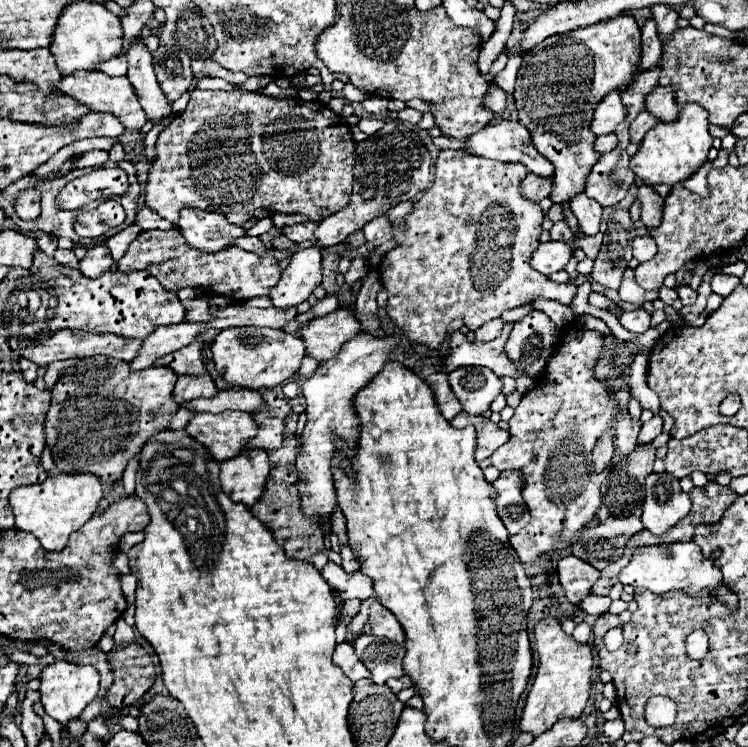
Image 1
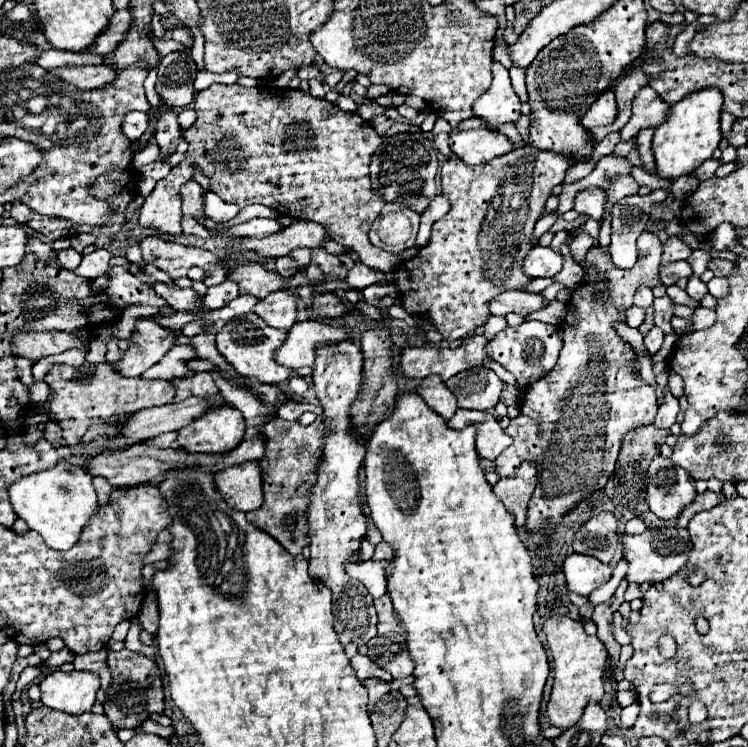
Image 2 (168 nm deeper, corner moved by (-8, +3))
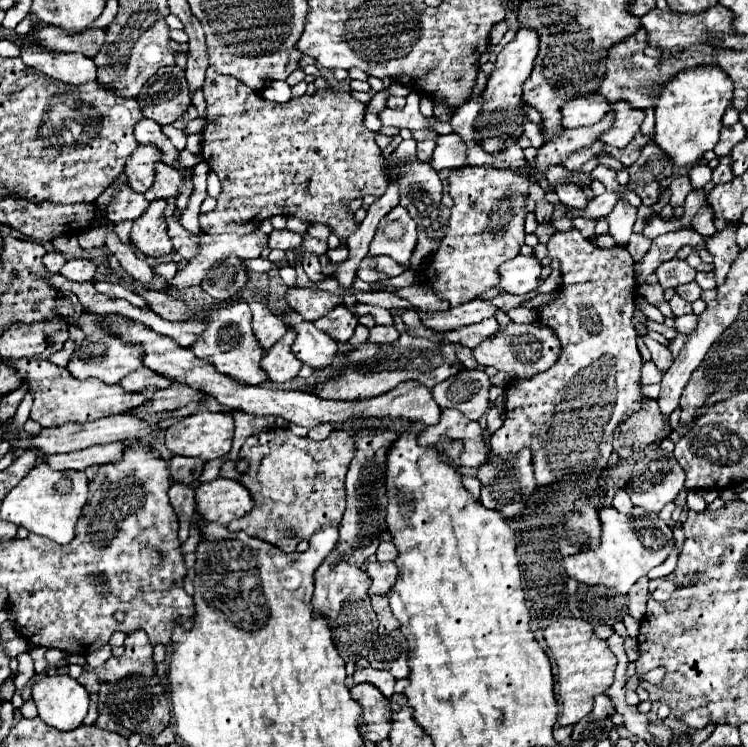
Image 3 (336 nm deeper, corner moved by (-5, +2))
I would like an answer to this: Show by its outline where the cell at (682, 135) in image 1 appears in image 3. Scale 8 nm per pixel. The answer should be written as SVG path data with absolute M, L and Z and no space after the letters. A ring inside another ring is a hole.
M686 70L686 74L678 74L672 78L670 86L662 90L662 98L658 98L656 110L656 128L654 128L654 144L668 154L674 166L692 166L704 158L704 152L714 150L720 128L722 128L722 114L730 106L732 98L732 82L722 74L722 70Z

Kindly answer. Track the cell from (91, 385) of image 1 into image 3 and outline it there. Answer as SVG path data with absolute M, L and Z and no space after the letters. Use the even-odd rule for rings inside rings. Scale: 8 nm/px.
M22 360L14 364L20 372L20 378L28 382L30 390L34 390L34 406L30 412L30 418L42 424L44 428L56 428L64 426L68 422L92 422L102 416L112 416L112 414L126 414L146 404L146 396L138 392L126 392L120 384L104 384L98 378L88 378L88 380L78 380L74 378L66 368L60 368L48 360Z

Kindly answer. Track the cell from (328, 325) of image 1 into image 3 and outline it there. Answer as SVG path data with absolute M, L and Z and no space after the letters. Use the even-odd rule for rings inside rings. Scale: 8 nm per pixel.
M288 330L280 342L276 342L270 350L266 350L262 358L262 368L266 370L268 378L274 382L286 382L298 376L302 362L294 356L292 344L294 344L294 330Z

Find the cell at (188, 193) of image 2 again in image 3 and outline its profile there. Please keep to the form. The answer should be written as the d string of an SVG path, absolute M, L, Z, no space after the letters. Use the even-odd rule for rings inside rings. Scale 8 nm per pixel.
M158 166L156 170L156 180L154 184L146 190L146 200L154 200L154 198L164 198L164 196L178 196L176 188L182 188L186 182L184 174L172 166Z

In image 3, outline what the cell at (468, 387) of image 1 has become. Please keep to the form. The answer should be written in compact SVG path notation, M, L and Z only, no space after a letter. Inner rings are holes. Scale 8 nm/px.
M462 368L456 376L432 388L440 408L456 408L466 418L478 420L488 410L488 392L492 388L484 370Z

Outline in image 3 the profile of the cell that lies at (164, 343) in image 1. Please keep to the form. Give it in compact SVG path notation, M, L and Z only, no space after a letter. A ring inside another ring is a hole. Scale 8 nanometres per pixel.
M110 334L86 342L68 362L68 370L74 378L84 380L94 376L106 384L118 384L124 376L142 366L142 346L124 344L118 336Z

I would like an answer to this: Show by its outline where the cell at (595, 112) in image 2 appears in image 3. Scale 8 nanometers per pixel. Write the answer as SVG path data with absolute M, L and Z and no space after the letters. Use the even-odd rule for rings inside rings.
M586 96L586 98L574 98L574 102L568 102L562 110L562 126L564 128L580 128L580 126L592 126L610 110L610 102L602 96Z

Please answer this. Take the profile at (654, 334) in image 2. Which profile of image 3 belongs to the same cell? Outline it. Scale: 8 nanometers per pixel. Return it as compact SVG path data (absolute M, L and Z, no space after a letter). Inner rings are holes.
M644 338L644 342L646 342L646 346L648 346L648 350L650 350L650 354L652 354L652 360L654 360L654 364L662 370L662 372L666 372L668 370L668 366L672 366L672 354L670 354L670 350L666 348L666 346L662 346L660 342L656 342L656 340L652 340L652 338Z

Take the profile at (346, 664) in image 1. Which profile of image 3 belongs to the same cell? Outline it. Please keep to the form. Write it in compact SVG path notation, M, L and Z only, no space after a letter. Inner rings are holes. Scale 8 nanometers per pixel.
M368 666L368 668L356 668L354 670L354 682L356 684L360 684L360 682L370 682L370 684L374 684L386 698L390 698L392 694L394 694L394 678L392 678L392 674L390 672L386 672L386 670L376 670L376 668L372 668L372 666Z

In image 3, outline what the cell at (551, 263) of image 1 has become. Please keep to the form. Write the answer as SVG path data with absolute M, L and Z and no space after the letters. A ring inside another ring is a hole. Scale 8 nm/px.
M518 256L512 258L510 262L506 262L506 266L502 266L502 284L498 284L498 288L502 288L504 292L510 294L528 294L532 290L536 290L542 282L542 264L536 256Z

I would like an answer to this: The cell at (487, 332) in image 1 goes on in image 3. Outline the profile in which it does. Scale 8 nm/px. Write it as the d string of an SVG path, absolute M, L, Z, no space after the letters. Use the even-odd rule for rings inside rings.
M488 318L470 326L462 326L460 330L450 330L444 334L446 342L460 342L462 346L474 348L478 346L484 338L490 338L492 334L496 334L500 330L500 324L496 322L496 318Z

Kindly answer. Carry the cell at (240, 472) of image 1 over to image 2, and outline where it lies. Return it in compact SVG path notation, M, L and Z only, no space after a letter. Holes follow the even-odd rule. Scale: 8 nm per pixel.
M257 461L227 467L215 473L215 485L225 503L237 511L255 511L263 503L261 469Z

